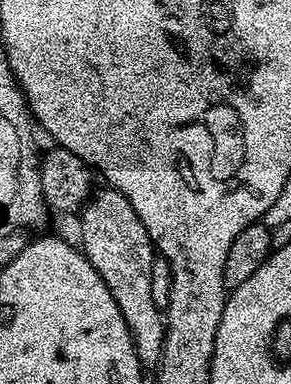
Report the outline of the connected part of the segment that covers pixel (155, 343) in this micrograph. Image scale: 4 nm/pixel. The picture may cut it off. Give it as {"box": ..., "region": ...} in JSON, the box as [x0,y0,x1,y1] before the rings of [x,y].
{"box":[79,187,165,367],"region":[[[112,187],[104,188],[98,188],[80,210],[79,248],[91,267],[99,271],[99,279],[107,283],[111,299],[119,303],[119,315],[123,315],[123,323],[127,323],[139,363],[142,367],[156,367],[161,363],[165,342],[165,315],[155,299],[151,299],[151,267],[155,256],[153,240],[147,235],[147,227],[143,227],[143,219],[139,219],[135,207],[127,203],[125,196]]]}

